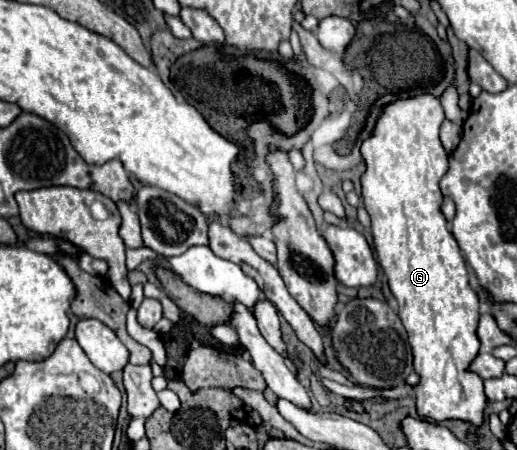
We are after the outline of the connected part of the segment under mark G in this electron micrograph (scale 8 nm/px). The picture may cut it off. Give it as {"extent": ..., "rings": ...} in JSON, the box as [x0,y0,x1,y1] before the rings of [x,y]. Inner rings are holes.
{"extent":[362,95,488,429],"rings":[[[420,95],[420,97],[412,97],[412,99],[400,99],[400,101],[394,101],[390,103],[382,117],[378,119],[378,125],[372,133],[370,139],[366,139],[362,143],[362,157],[366,161],[366,173],[362,175],[362,197],[364,197],[364,207],[366,211],[370,213],[372,217],[372,235],[374,235],[374,249],[376,249],[376,255],[378,255],[378,261],[388,277],[388,285],[390,285],[390,291],[392,295],[396,297],[398,301],[398,315],[402,319],[402,325],[406,327],[408,331],[408,343],[412,347],[412,355],[414,355],[414,371],[418,373],[420,381],[414,385],[414,395],[416,395],[416,413],[418,417],[422,419],[428,419],[428,421],[434,421],[434,423],[440,423],[440,421],[446,421],[446,419],[460,419],[460,421],[466,421],[470,423],[474,429],[480,429],[482,423],[484,423],[484,409],[488,405],[488,397],[484,395],[484,379],[480,375],[476,375],[474,371],[470,371],[470,363],[474,361],[474,357],[478,355],[478,349],[480,349],[480,339],[476,335],[476,327],[478,327],[478,295],[476,291],[470,287],[470,275],[468,275],[468,267],[466,267],[466,259],[454,239],[454,235],[448,231],[446,227],[446,219],[444,215],[440,213],[440,205],[442,205],[442,193],[440,193],[440,179],[442,175],[448,171],[448,155],[440,143],[440,137],[438,137],[438,129],[444,121],[444,111],[440,107],[440,101],[432,95]]]}

